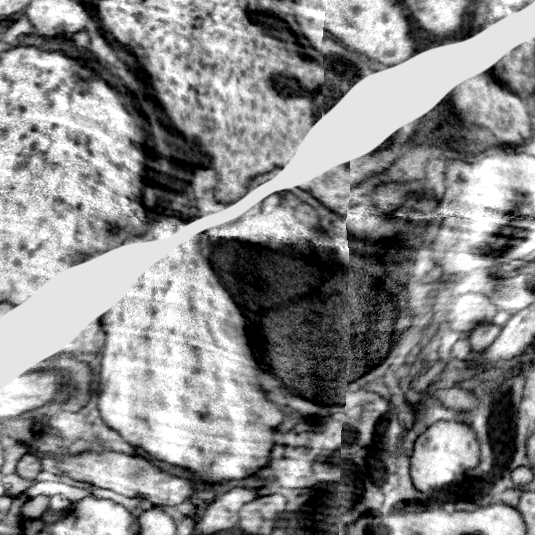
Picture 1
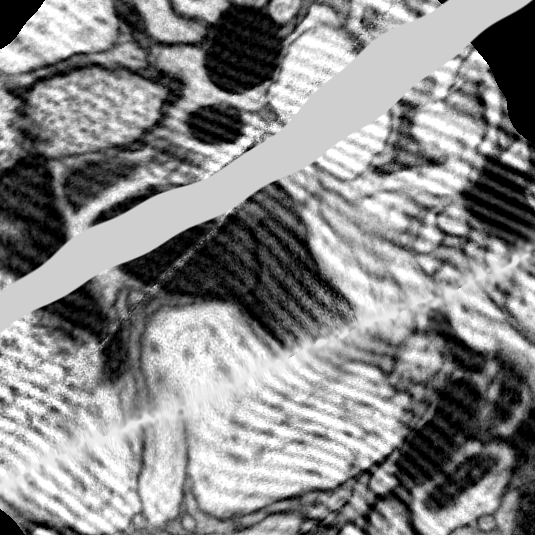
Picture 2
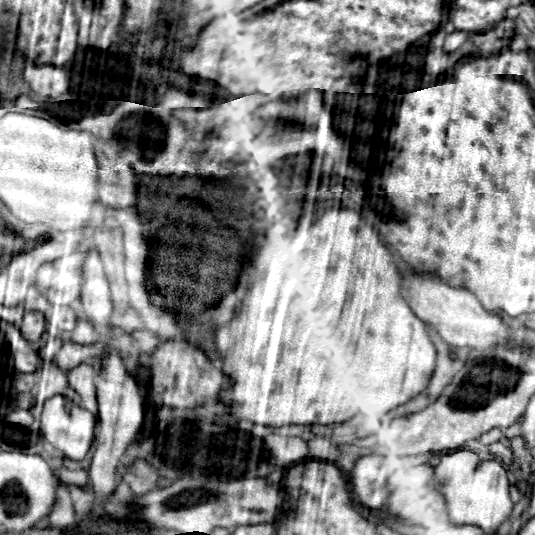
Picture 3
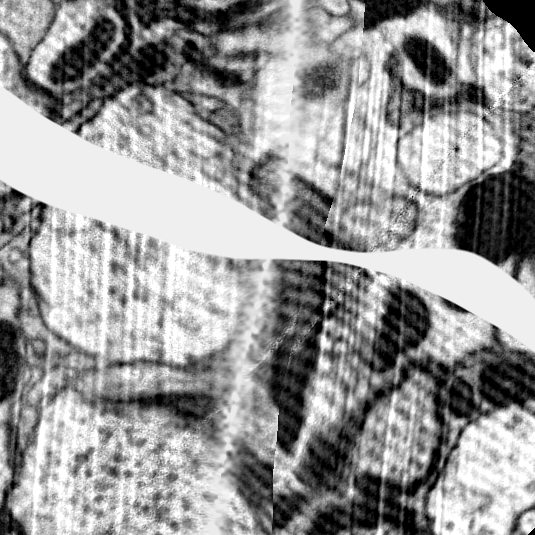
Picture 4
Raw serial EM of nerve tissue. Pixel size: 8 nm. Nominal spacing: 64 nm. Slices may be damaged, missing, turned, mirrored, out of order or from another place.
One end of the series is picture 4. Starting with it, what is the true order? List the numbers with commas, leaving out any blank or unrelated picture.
4, 2, 3, 1

